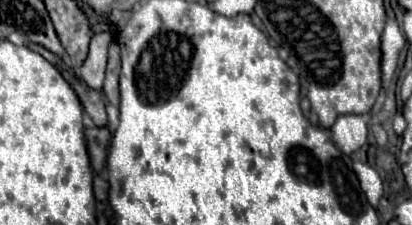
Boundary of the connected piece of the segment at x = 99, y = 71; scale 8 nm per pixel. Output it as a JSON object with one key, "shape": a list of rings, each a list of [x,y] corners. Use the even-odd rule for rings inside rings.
{"shape":[[[99,32],[99,34],[93,34],[91,38],[91,48],[89,48],[89,56],[87,60],[83,62],[81,66],[81,80],[95,88],[95,90],[101,90],[103,86],[103,80],[105,80],[105,66],[107,66],[107,46],[111,42],[111,32]]]}

